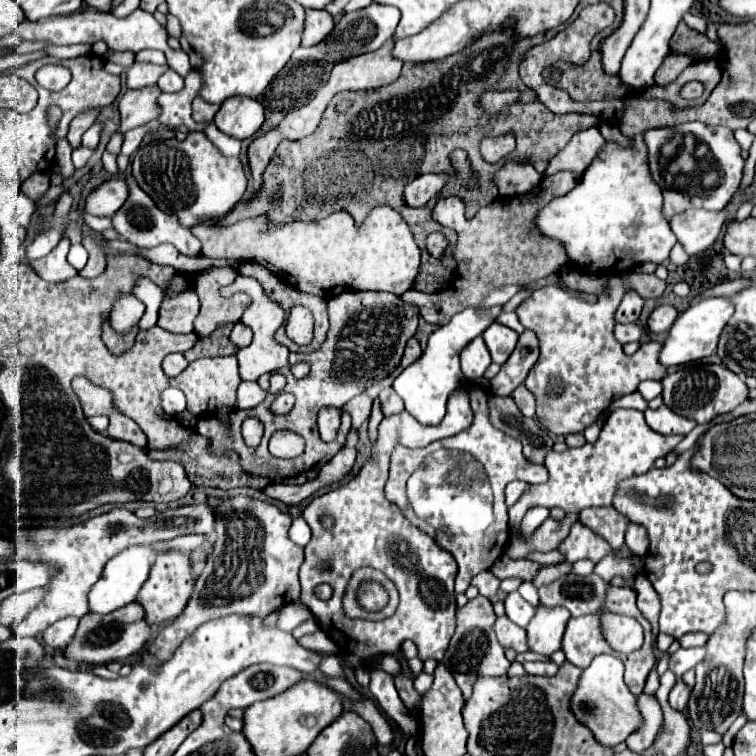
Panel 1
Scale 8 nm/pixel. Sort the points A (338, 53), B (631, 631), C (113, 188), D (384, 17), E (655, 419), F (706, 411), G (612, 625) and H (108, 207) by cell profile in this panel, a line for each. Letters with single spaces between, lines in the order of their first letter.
A D
B G
C H
E
F

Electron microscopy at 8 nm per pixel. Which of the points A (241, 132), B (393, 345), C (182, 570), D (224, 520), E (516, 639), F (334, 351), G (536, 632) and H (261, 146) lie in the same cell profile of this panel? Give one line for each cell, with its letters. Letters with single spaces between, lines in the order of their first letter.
A
B F
C
D
E
G
H

